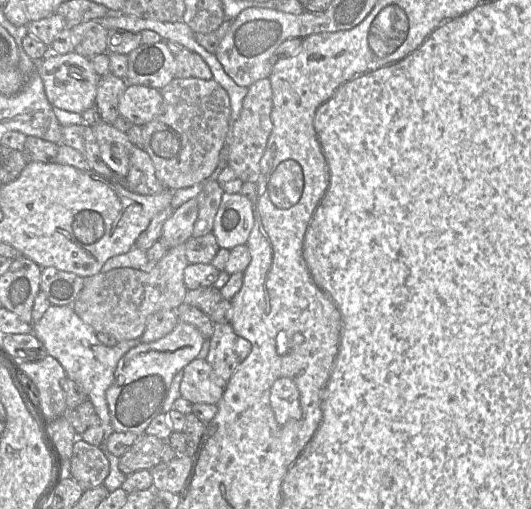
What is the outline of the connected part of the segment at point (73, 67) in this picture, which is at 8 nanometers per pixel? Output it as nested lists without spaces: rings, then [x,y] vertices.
[[[75,52],[48,55],[37,63],[37,73],[44,85],[46,97],[53,107],[82,114],[96,104],[97,85],[100,76],[96,73],[91,60]]]

